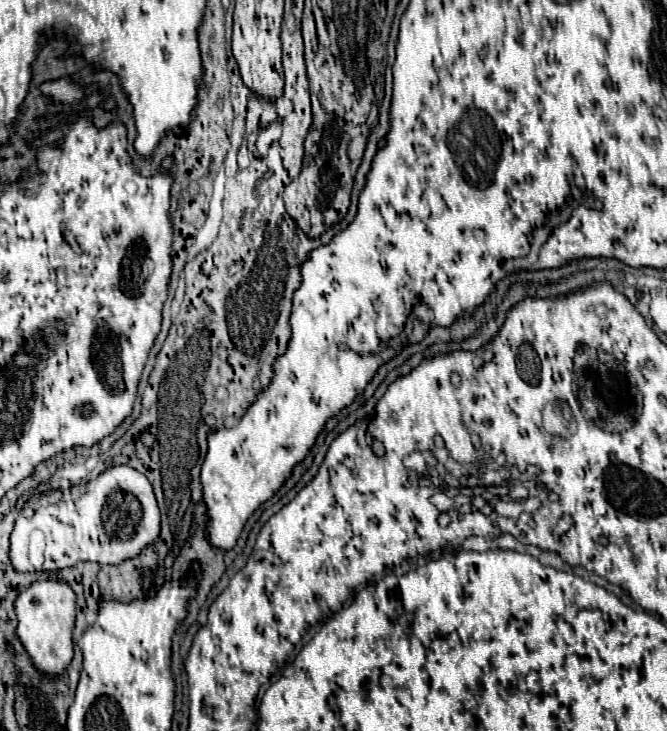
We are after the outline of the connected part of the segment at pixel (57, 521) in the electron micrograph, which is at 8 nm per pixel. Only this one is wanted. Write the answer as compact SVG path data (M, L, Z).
M124 464L112 466L112 468L106 468L92 482L72 486L68 492L54 490L40 496L32 496L16 518L16 524L10 536L10 560L16 566L16 570L22 570L22 572L24 568L36 568L30 560L30 554L44 556L40 568L66 568L84 560L118 564L126 558L134 558L134 554L138 554L142 546L148 546L158 538L158 522L160 522L160 510L148 478L142 472L134 470L132 466L124 466Z

